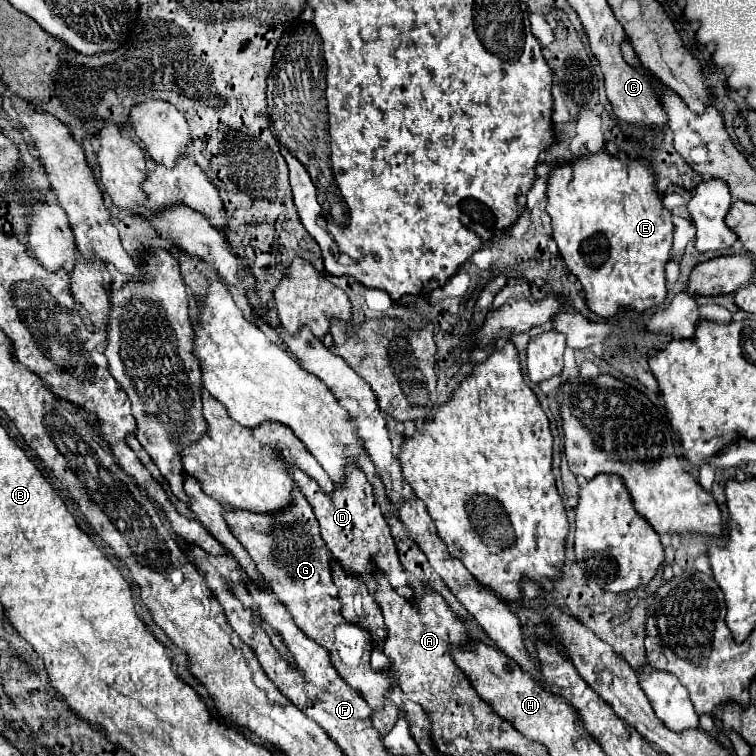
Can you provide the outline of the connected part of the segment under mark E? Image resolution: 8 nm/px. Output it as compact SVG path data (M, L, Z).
M595 153L587 159L555 167L547 187L547 215L551 217L553 239L569 271L579 279L585 291L587 307L599 317L613 317L619 309L631 307L637 313L657 307L667 297L665 265L671 259L673 223L671 213L655 193L653 171L649 165L629 159L621 161L609 153Z

